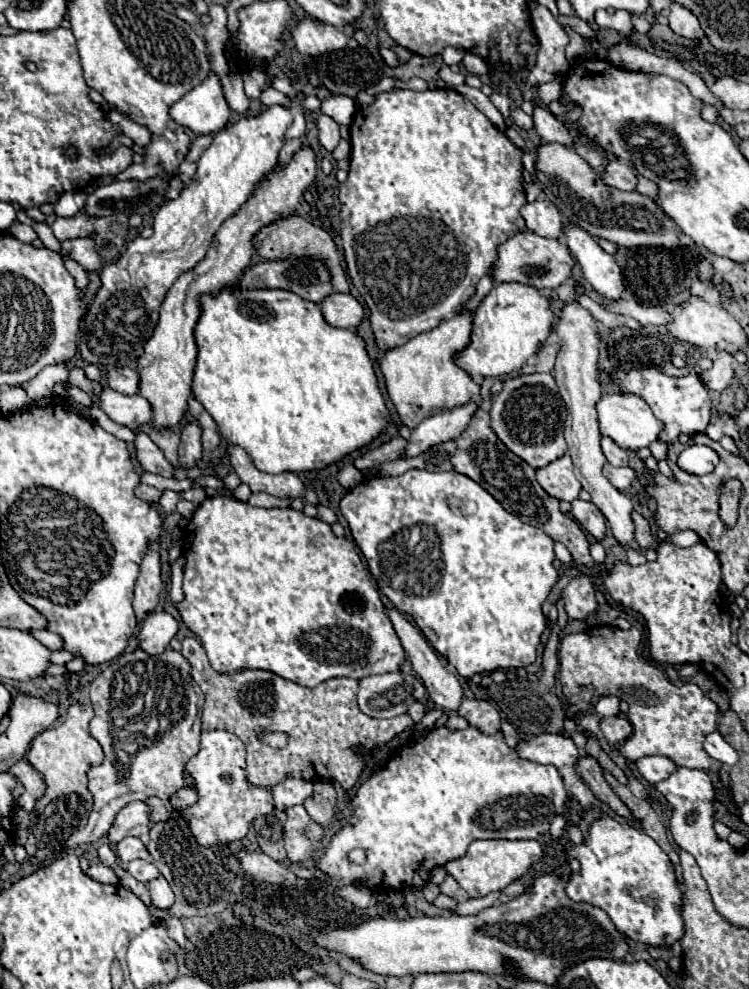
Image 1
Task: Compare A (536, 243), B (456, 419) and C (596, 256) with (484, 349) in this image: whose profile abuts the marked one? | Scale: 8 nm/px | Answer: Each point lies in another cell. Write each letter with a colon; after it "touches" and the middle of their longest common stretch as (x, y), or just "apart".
A: touches (523, 286)
B: apart
C: apart

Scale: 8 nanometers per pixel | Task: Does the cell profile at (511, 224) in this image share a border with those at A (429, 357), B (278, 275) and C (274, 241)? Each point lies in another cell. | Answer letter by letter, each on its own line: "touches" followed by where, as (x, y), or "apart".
A: touches (424, 332)
B: apart
C: touches (344, 264)

